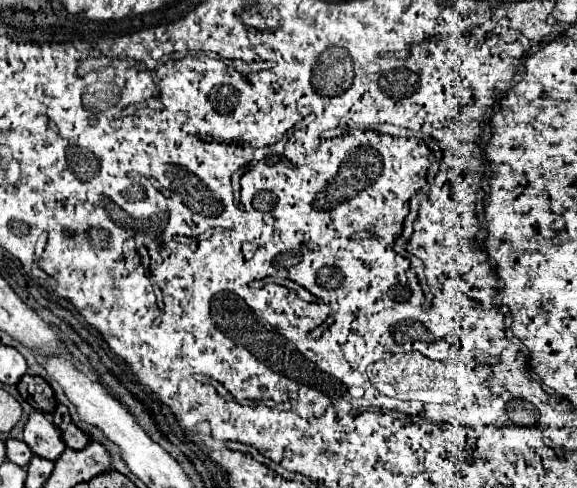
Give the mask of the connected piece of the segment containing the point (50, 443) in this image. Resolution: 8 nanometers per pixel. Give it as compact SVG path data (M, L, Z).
M33 411L29 415L23 431L23 441L33 449L35 455L51 461L59 459L59 455L67 449L63 443L63 435L59 435L55 423L51 423L51 419L41 411Z

